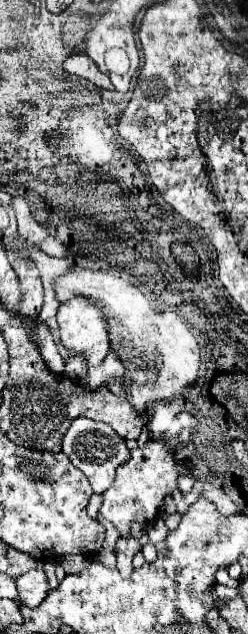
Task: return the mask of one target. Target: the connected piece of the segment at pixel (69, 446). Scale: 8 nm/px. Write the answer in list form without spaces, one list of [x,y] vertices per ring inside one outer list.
[[[84,417],[72,421],[72,425],[62,441],[62,453],[66,453],[68,459],[88,477],[94,493],[104,493],[114,481],[116,465],[122,465],[130,459],[126,441],[120,435],[116,435],[116,431],[112,431],[110,425],[98,423],[92,419],[84,419]]]

